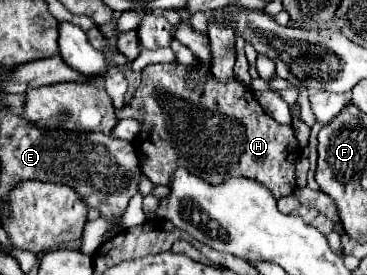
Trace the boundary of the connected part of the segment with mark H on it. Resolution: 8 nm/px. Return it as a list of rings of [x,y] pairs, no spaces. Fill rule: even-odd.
[[[177,60],[167,64],[147,64],[141,72],[139,88],[133,92],[131,102],[117,110],[117,118],[133,118],[141,124],[141,132],[139,136],[135,136],[133,144],[137,146],[137,152],[145,156],[141,170],[153,184],[171,186],[173,172],[177,168],[185,168],[187,172],[203,178],[209,184],[233,176],[257,180],[259,184],[269,188],[277,200],[293,194],[295,190],[293,162],[301,156],[301,148],[297,138],[293,136],[293,130],[277,124],[271,116],[267,116],[261,104],[257,104],[253,92],[245,90],[245,86],[237,80],[221,84],[219,80],[211,78],[203,84],[197,84],[189,78],[189,68],[179,64]]]

